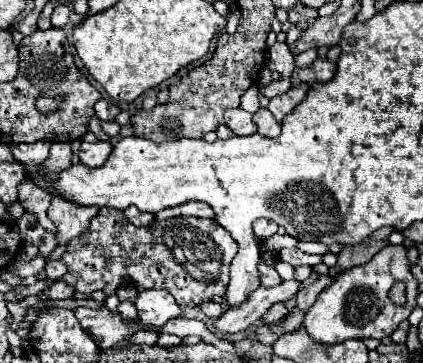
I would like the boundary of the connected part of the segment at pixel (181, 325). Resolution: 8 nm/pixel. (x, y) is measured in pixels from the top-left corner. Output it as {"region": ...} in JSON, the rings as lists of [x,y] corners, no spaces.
{"region":[[[175,317],[175,319],[171,319],[171,323],[167,323],[167,327],[163,327],[163,333],[171,333],[171,335],[177,335],[177,337],[185,337],[185,335],[205,337],[207,335],[207,325],[199,319]]]}

